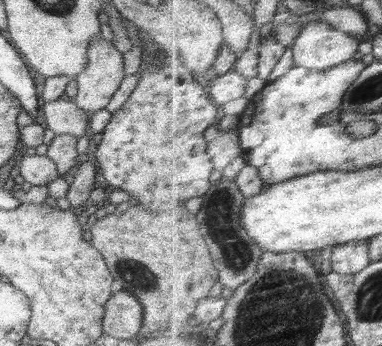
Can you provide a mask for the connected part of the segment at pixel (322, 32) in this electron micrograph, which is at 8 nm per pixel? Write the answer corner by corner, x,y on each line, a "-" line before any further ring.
327,22
309,23
295,39
295,64
312,70
327,71
358,59
360,39

